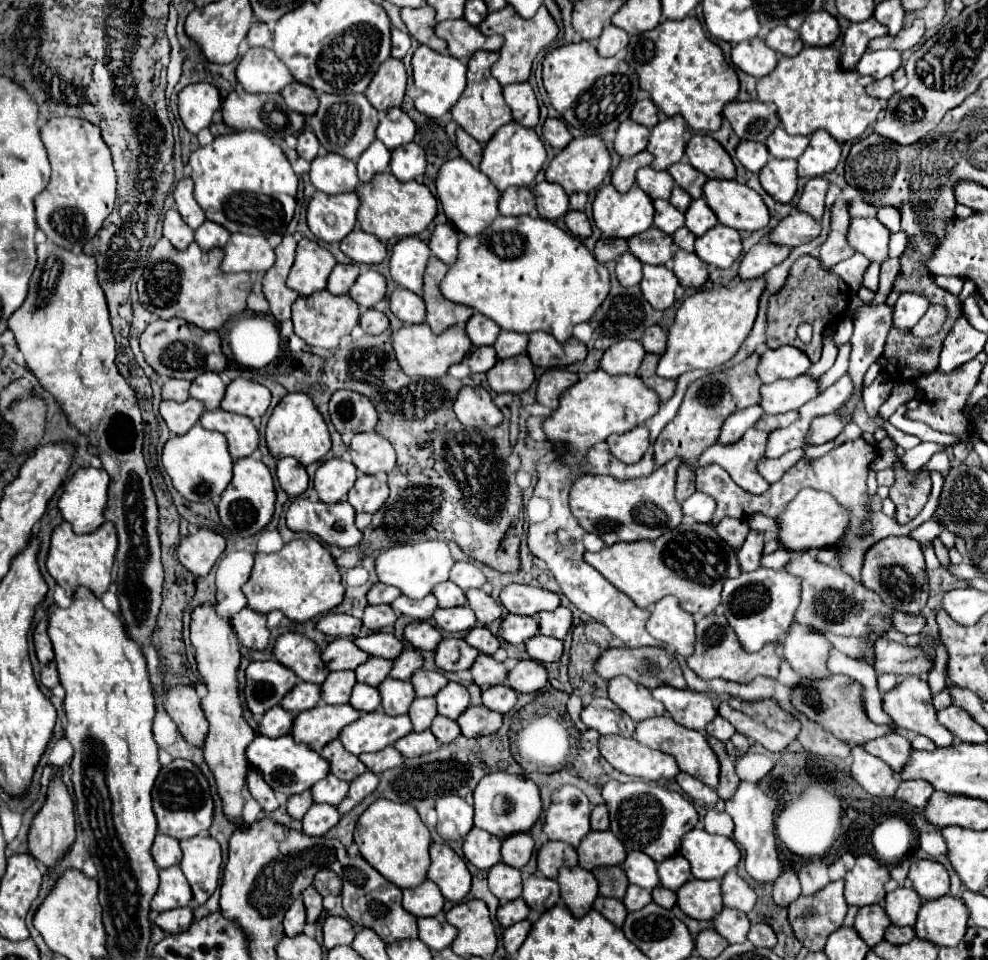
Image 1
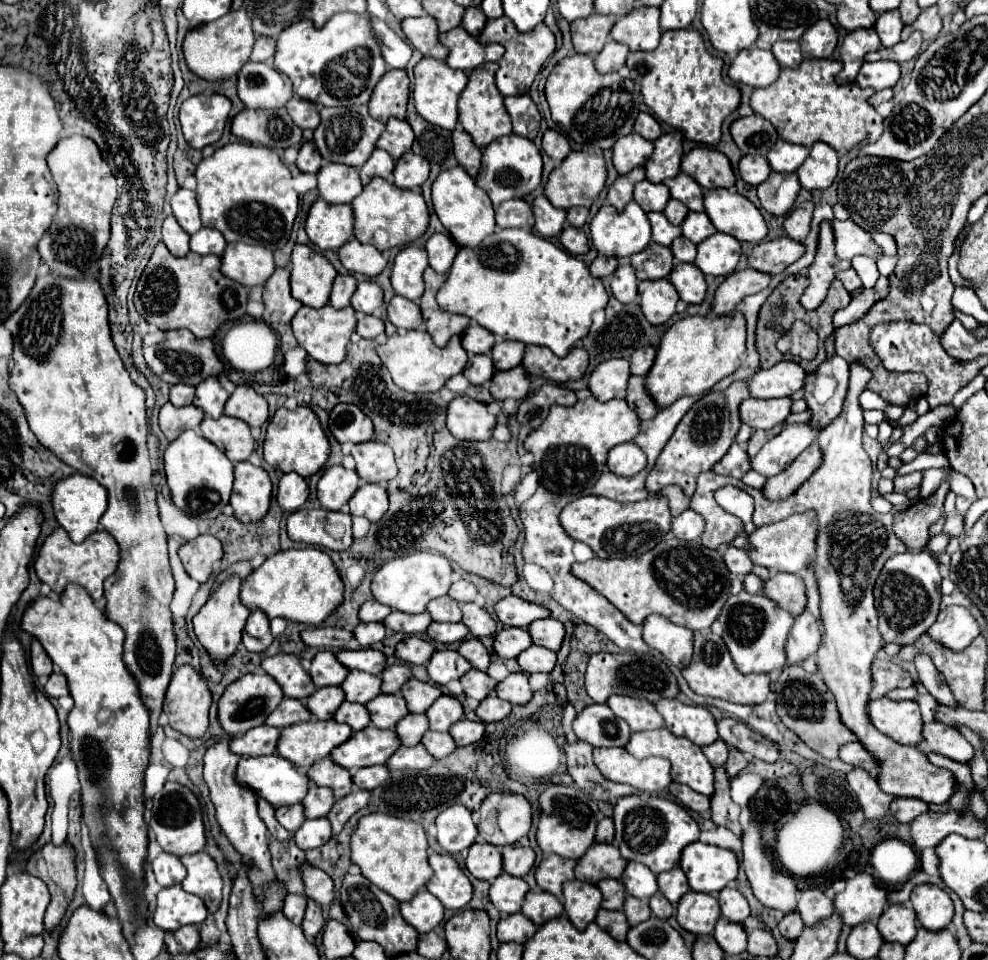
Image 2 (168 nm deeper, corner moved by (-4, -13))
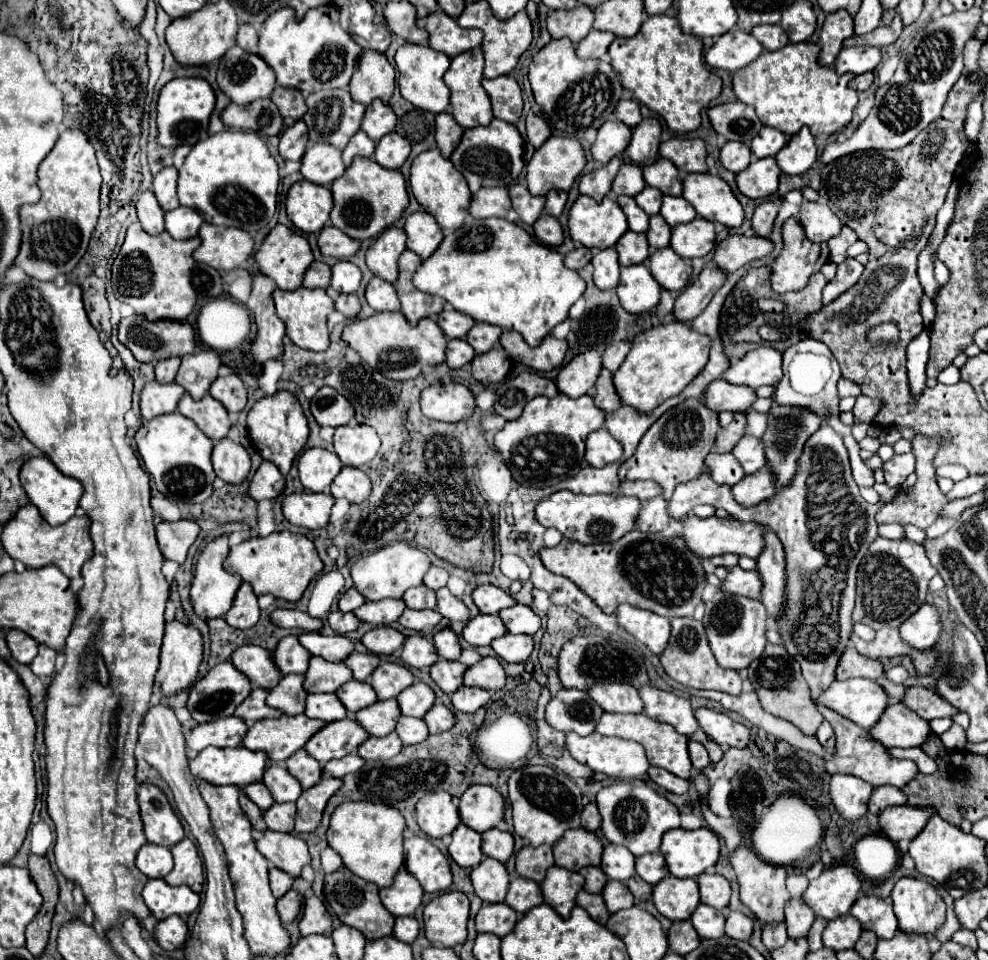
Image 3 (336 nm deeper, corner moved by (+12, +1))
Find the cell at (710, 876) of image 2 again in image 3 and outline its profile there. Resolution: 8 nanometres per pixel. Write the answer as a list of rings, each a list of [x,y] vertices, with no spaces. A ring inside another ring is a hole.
[[[700,827],[696,831],[670,829],[662,837],[660,853],[664,855],[672,875],[677,878],[695,878],[708,867],[716,865],[720,843],[708,827]]]

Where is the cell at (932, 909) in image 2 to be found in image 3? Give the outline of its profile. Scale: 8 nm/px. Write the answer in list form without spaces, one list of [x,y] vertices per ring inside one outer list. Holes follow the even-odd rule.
[[[902,877],[892,889],[898,927],[906,933],[934,935],[946,919],[946,905],[936,887],[924,879]]]

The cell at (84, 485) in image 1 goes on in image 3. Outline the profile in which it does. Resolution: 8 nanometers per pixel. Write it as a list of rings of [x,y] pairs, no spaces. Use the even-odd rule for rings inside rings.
[[[32,457],[30,461],[26,461],[22,471],[20,471],[20,481],[22,481],[22,487],[24,487],[30,503],[38,507],[40,515],[50,525],[66,523],[74,515],[74,511],[78,509],[78,501],[80,501],[82,491],[84,491],[80,481],[70,479],[64,473],[60,473],[56,469],[56,465],[52,465],[52,461],[48,457]]]

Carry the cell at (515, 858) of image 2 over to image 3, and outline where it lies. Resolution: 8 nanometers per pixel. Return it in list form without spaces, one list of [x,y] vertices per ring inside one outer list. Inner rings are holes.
[[[488,829],[486,833],[482,833],[482,851],[488,857],[506,863],[514,853],[514,837],[508,831]]]

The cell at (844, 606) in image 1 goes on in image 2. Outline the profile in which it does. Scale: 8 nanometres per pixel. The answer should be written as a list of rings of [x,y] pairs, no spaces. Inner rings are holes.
[[[776,573],[764,583],[762,595],[774,601],[778,607],[788,611],[790,615],[800,615],[806,607],[806,593],[804,593],[804,579],[798,575]]]

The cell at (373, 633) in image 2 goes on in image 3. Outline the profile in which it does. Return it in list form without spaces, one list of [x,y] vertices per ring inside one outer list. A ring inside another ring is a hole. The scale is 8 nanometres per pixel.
[[[334,611],[334,613],[330,613],[328,623],[330,623],[330,627],[332,627],[338,635],[346,635],[346,633],[358,629],[360,619],[358,619],[354,613],[340,613],[340,611]]]

